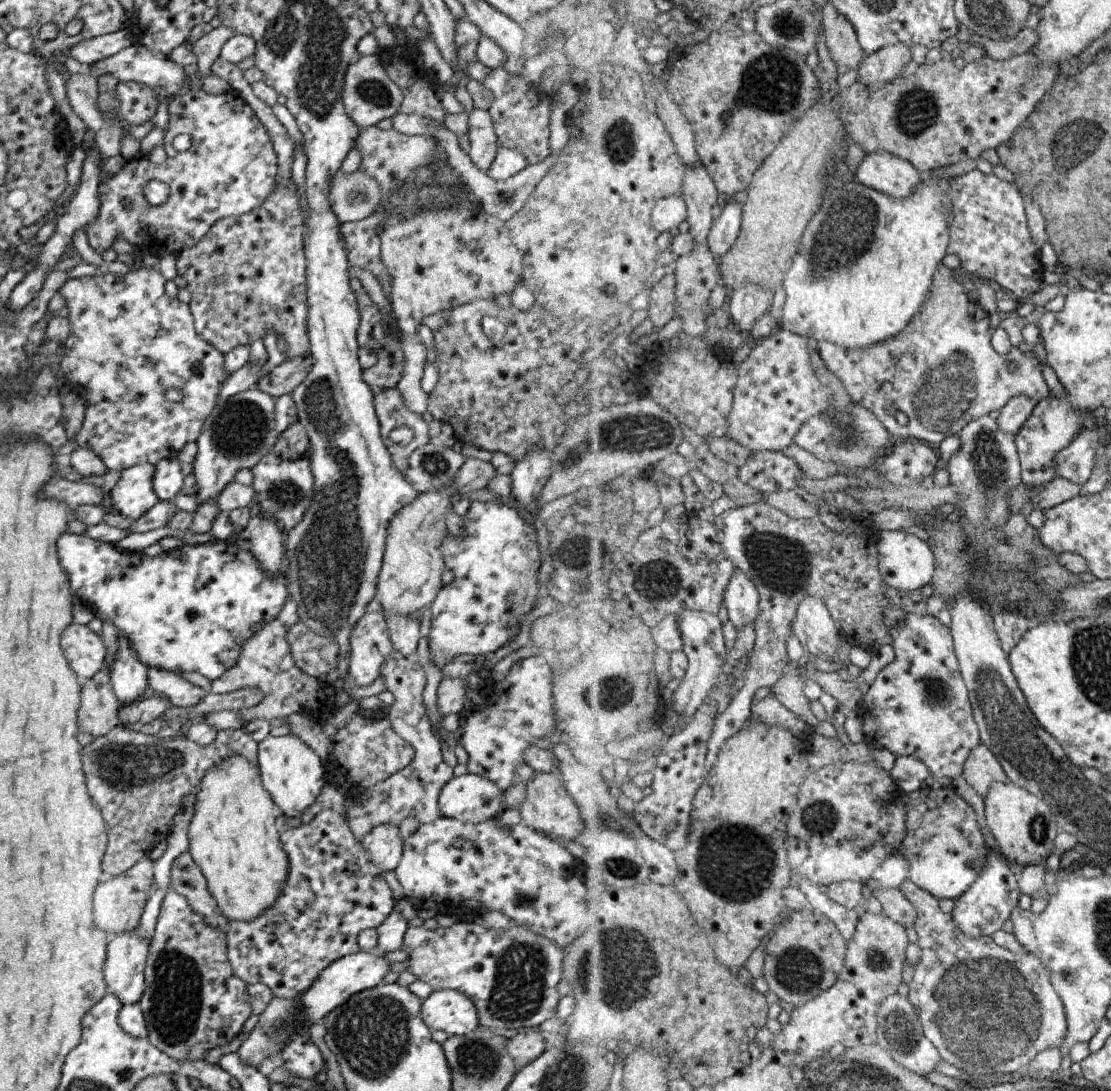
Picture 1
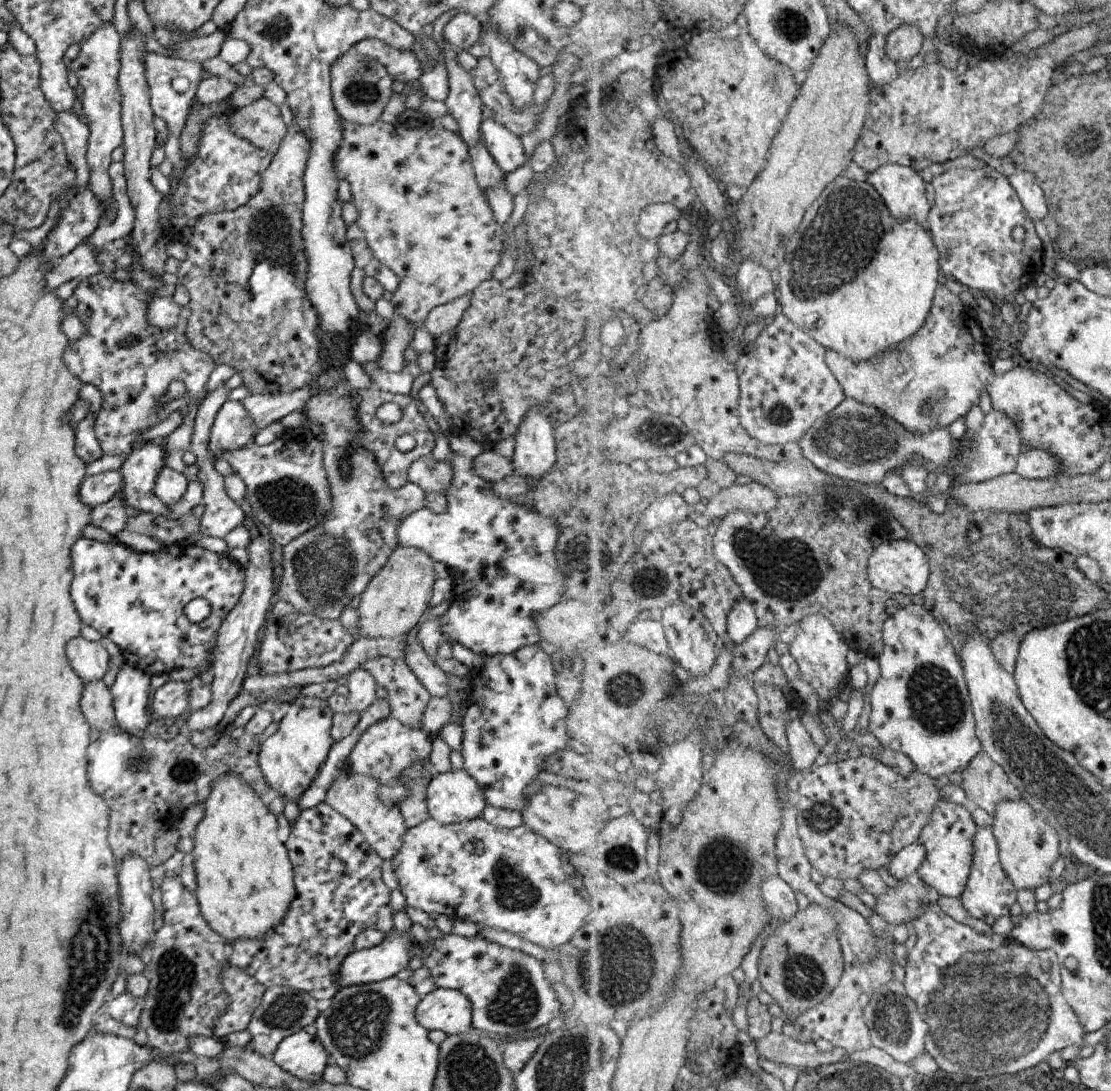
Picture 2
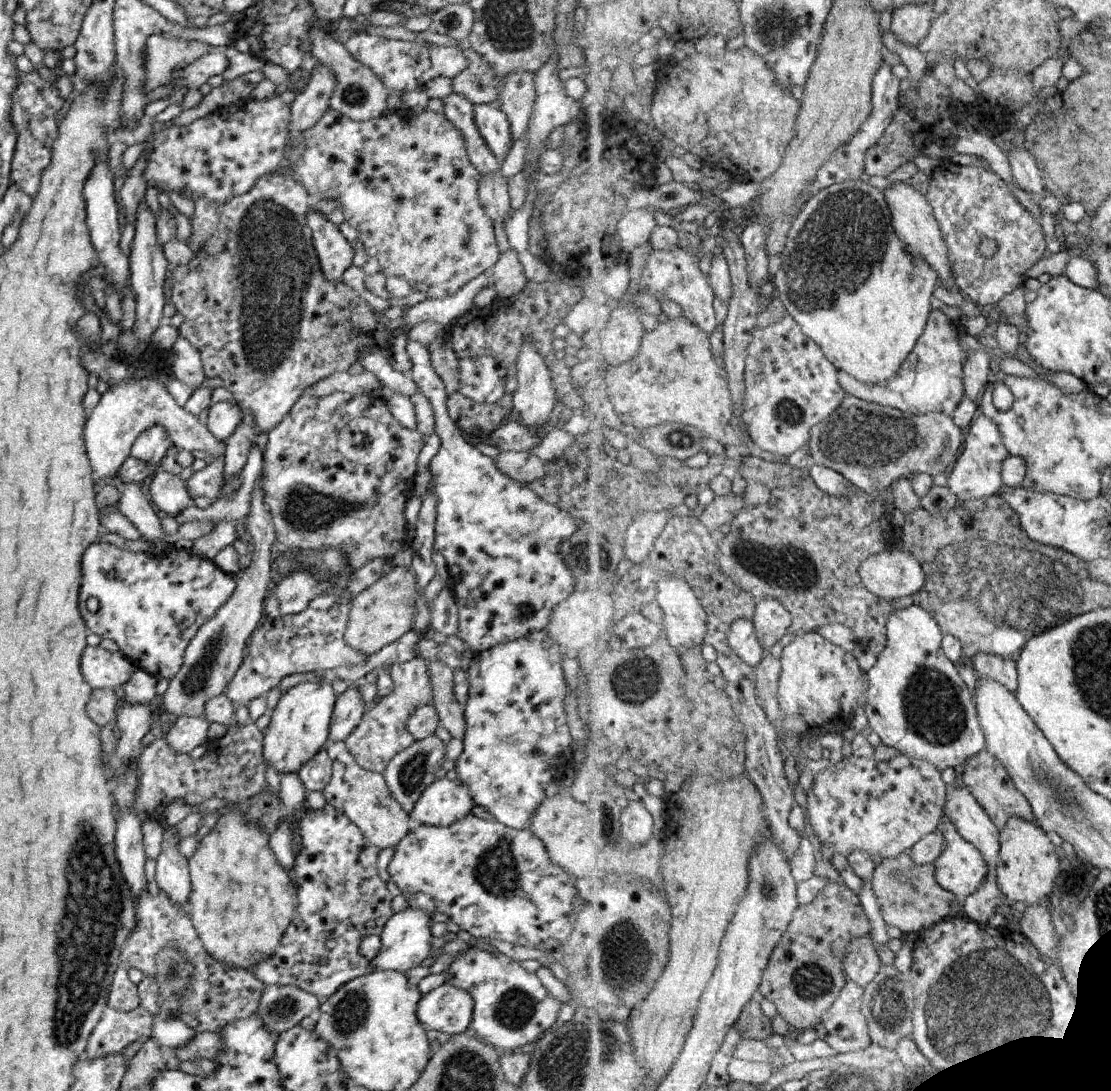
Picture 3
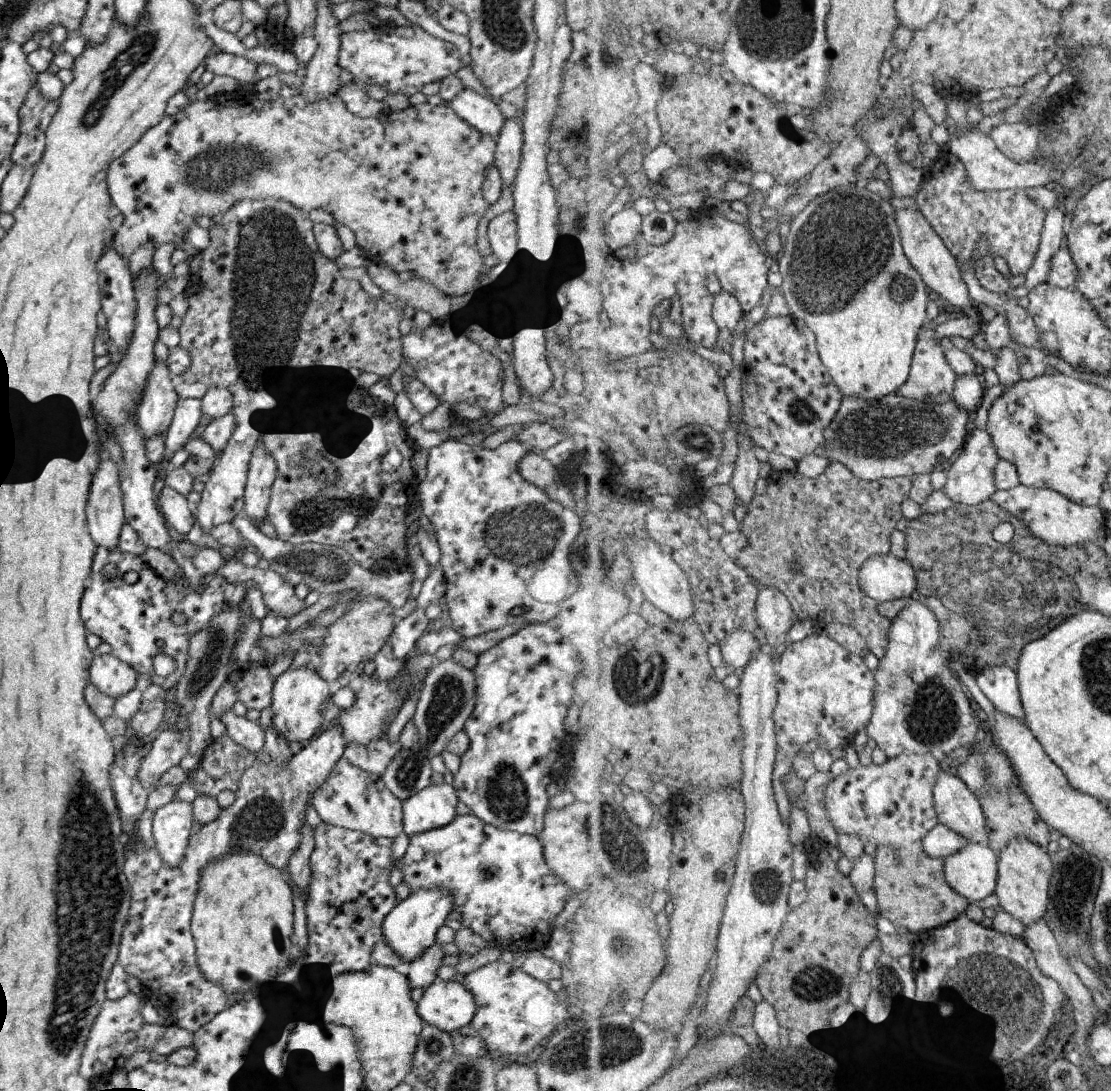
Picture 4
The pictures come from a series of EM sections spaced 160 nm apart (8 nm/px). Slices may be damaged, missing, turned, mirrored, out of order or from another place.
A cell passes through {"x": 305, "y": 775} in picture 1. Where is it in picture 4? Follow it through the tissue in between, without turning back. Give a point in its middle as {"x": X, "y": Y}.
{"x": 299, "y": 697}

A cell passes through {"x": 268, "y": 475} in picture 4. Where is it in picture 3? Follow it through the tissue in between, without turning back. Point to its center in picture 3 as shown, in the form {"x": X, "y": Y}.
{"x": 213, "y": 654}

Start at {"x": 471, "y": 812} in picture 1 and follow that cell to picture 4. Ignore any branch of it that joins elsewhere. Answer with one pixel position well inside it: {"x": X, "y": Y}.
{"x": 433, "y": 807}

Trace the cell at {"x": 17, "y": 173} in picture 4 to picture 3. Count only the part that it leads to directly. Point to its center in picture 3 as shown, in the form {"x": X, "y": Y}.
{"x": 14, "y": 205}

